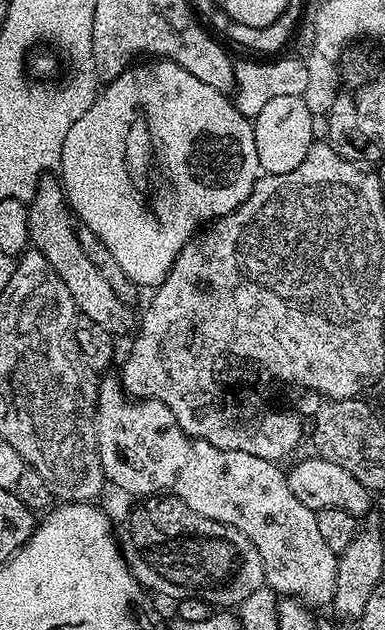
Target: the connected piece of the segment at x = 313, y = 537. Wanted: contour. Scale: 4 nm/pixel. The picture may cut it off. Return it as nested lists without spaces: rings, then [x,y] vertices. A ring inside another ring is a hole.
[[[108,377],[99,380],[98,386],[100,392],[98,393],[98,401],[96,402],[96,444],[100,450],[100,464],[104,470],[105,480],[111,486],[113,483],[114,486],[121,487],[128,495],[140,495],[136,497],[151,497],[157,493],[173,495],[175,499],[180,499],[186,505],[190,505],[190,509],[194,509],[194,513],[202,513],[202,517],[210,517],[220,523],[225,523],[228,527],[238,529],[238,533],[245,535],[254,545],[254,549],[258,549],[258,557],[262,557],[262,565],[264,566],[264,582],[270,590],[276,592],[277,596],[280,597],[295,597],[312,609],[317,609],[316,607],[327,608],[334,597],[336,560],[338,555],[337,552],[330,549],[330,545],[326,545],[326,540],[322,538],[322,532],[318,530],[316,512],[306,509],[306,505],[302,505],[302,501],[298,501],[298,497],[294,497],[294,493],[290,493],[290,485],[288,484],[288,476],[285,468],[277,465],[273,460],[253,457],[251,453],[220,449],[212,444],[208,444],[205,440],[193,439],[179,428],[173,413],[171,413],[170,409],[162,401],[143,398],[139,401],[133,401],[126,394],[119,378],[106,378]]]

